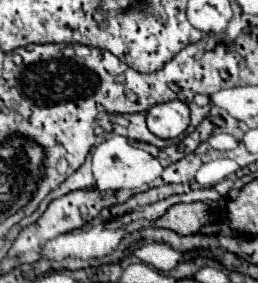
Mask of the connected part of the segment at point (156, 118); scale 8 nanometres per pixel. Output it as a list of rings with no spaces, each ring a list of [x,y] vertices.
[[[181,100],[157,104],[147,112],[147,128],[163,138],[171,140],[181,136],[189,126],[189,106]]]

